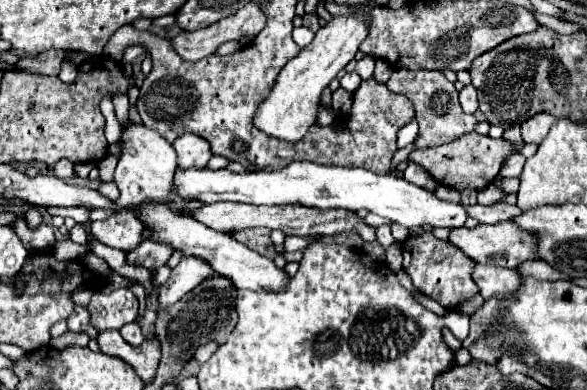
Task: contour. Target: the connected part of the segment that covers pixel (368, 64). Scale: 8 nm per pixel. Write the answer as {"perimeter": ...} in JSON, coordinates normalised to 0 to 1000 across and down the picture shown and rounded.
{"perimeter":[[[620,144],[617,154],[610,154],[610,164],[606,164],[606,185],[613,190],[613,200],[617,205],[624,205],[624,200],[630,200],[634,190],[637,190],[637,149],[634,144]]]}

